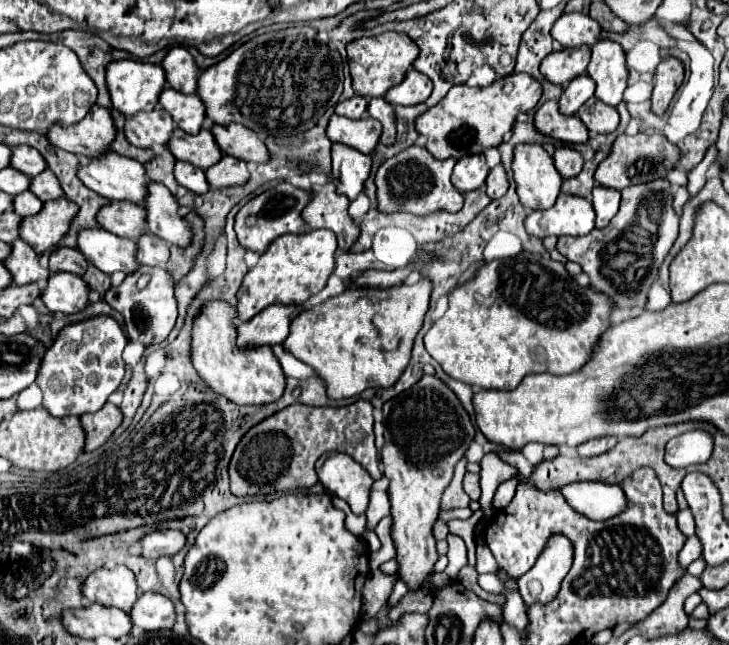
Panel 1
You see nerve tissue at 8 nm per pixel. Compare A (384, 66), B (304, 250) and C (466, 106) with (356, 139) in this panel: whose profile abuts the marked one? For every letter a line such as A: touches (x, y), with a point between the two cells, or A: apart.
A: apart
B: apart
C: apart

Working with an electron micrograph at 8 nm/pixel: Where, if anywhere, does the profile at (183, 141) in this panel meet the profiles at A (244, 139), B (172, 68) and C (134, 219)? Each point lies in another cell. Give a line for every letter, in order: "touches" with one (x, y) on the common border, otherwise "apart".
A: touches (215, 140)
B: apart
C: apart

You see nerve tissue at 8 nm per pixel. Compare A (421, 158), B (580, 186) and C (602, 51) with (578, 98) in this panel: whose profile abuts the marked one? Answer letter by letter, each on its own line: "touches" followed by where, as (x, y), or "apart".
A: apart
B: apart
C: touches (593, 81)

